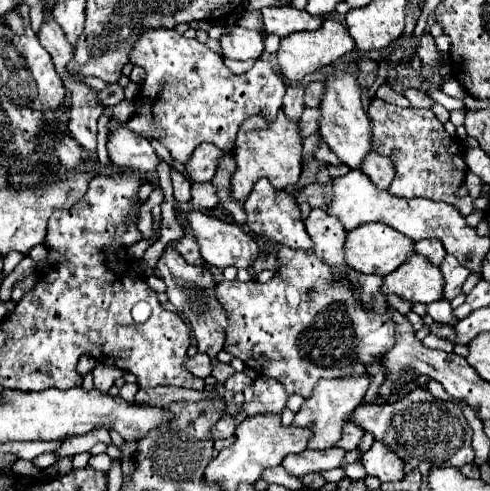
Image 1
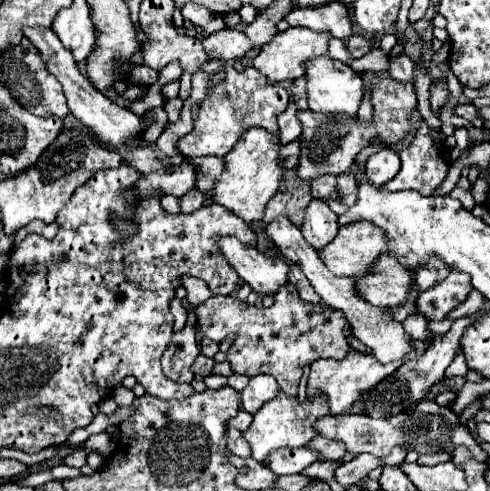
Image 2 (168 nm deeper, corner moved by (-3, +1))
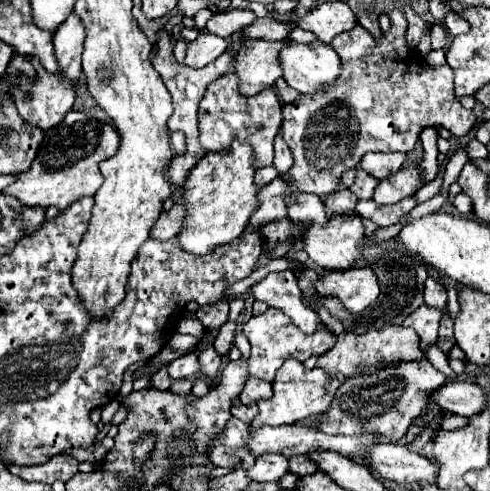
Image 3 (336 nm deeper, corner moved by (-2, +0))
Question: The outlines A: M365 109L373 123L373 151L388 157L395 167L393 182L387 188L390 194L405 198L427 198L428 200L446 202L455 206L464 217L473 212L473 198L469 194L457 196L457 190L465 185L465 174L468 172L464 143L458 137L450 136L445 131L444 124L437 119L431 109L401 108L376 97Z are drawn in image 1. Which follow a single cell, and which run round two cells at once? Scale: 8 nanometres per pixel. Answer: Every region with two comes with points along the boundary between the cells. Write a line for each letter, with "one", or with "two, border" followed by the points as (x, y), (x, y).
A: one

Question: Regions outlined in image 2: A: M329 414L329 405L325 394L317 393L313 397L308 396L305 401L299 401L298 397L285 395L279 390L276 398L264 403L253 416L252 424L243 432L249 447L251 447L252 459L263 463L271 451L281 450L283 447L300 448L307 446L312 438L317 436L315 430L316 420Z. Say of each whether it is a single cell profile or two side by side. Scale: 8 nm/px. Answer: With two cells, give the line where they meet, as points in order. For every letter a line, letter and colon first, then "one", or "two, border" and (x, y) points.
A: one

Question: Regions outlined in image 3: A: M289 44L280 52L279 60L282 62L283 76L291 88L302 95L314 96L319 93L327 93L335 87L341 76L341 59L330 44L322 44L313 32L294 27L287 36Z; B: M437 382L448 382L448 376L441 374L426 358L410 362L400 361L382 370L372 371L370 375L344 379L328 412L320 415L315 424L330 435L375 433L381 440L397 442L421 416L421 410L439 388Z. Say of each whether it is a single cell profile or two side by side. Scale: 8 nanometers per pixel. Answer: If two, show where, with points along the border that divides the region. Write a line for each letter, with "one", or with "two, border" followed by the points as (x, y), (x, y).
A: two, border (318, 41), (310, 44), (298, 43), (294, 40), (289, 42)
B: one

